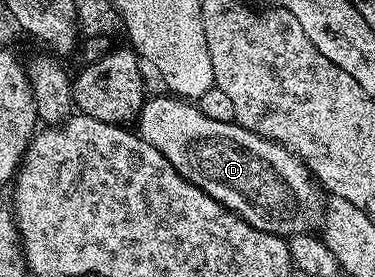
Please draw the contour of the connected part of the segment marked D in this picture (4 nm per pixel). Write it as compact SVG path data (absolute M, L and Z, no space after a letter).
M167 93L162 94L156 99L148 98L144 102L143 108L139 110L137 134L145 141L149 141L153 149L161 152L165 161L169 161L169 165L173 165L173 169L177 169L177 173L181 173L185 181L197 185L197 189L213 197L213 201L225 205L225 209L229 209L258 231L290 237L295 234L314 232L320 226L320 188L307 166L292 151L285 149L280 143L269 141L239 126L236 122L213 121L205 117L205 113L201 113L194 102L172 97Z

